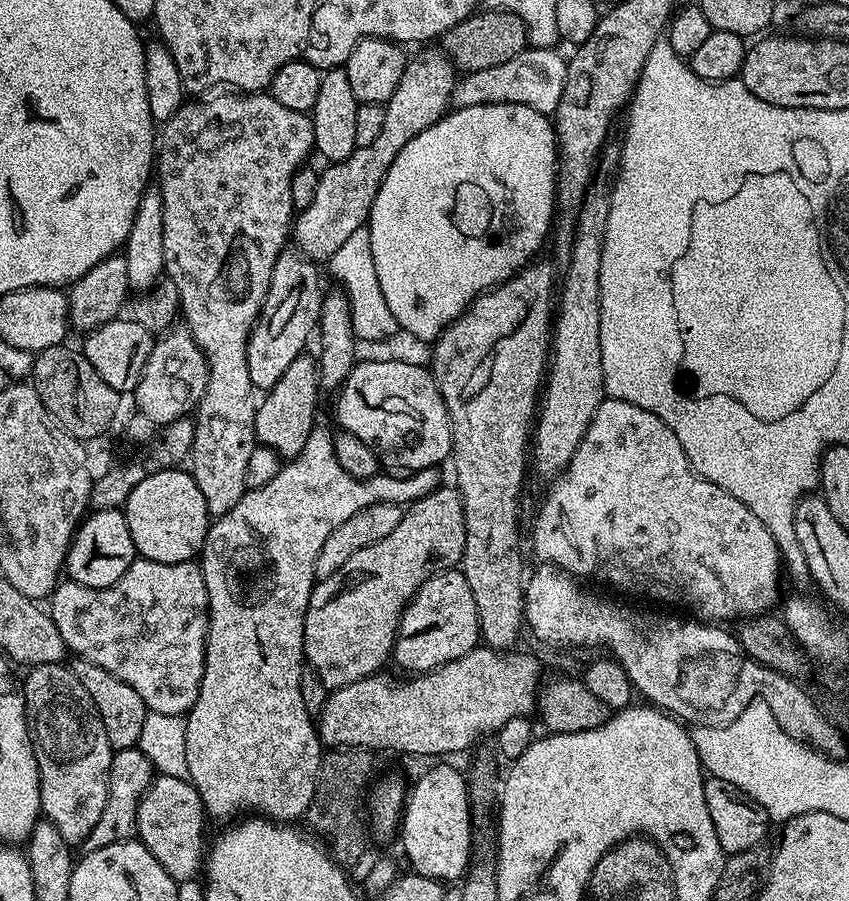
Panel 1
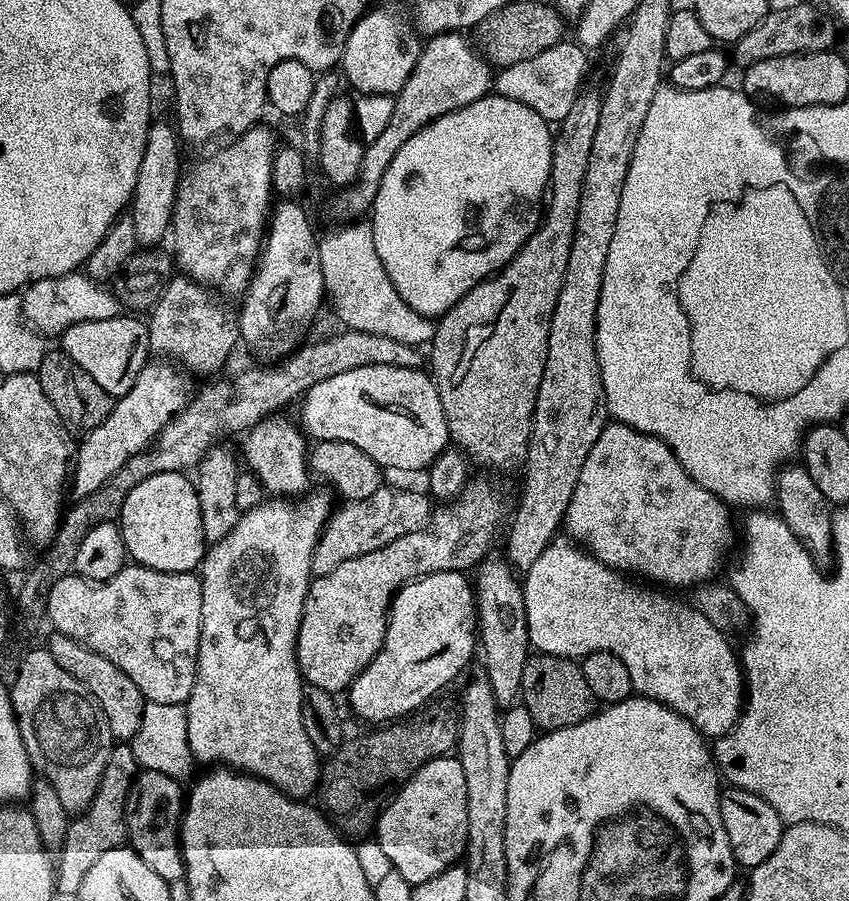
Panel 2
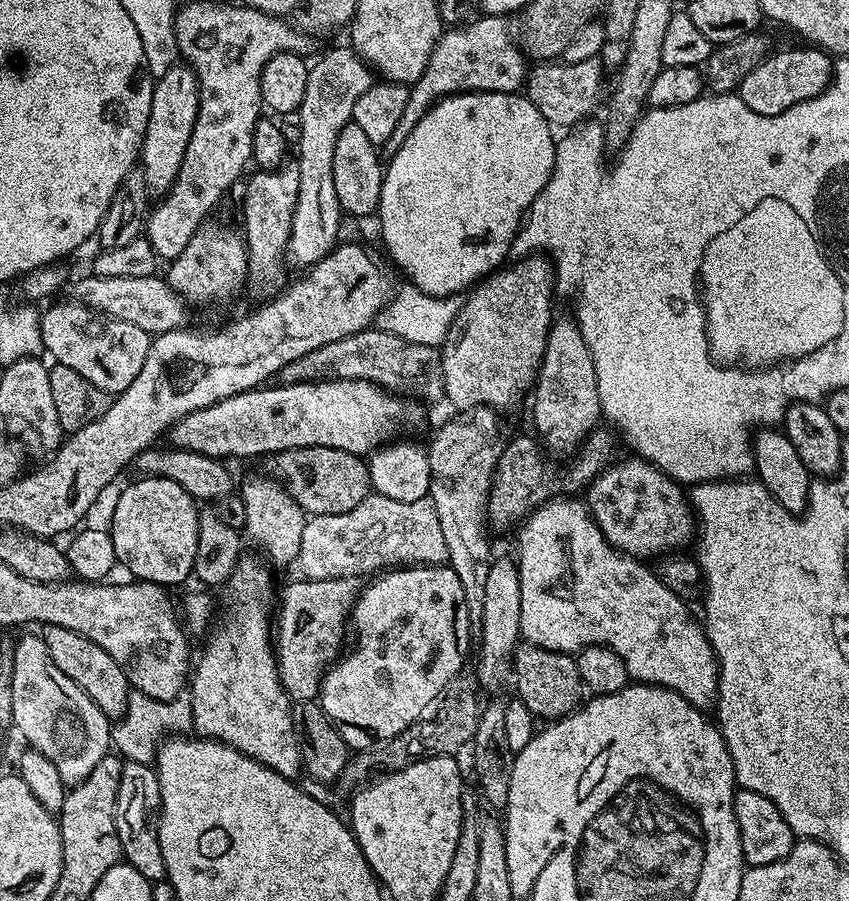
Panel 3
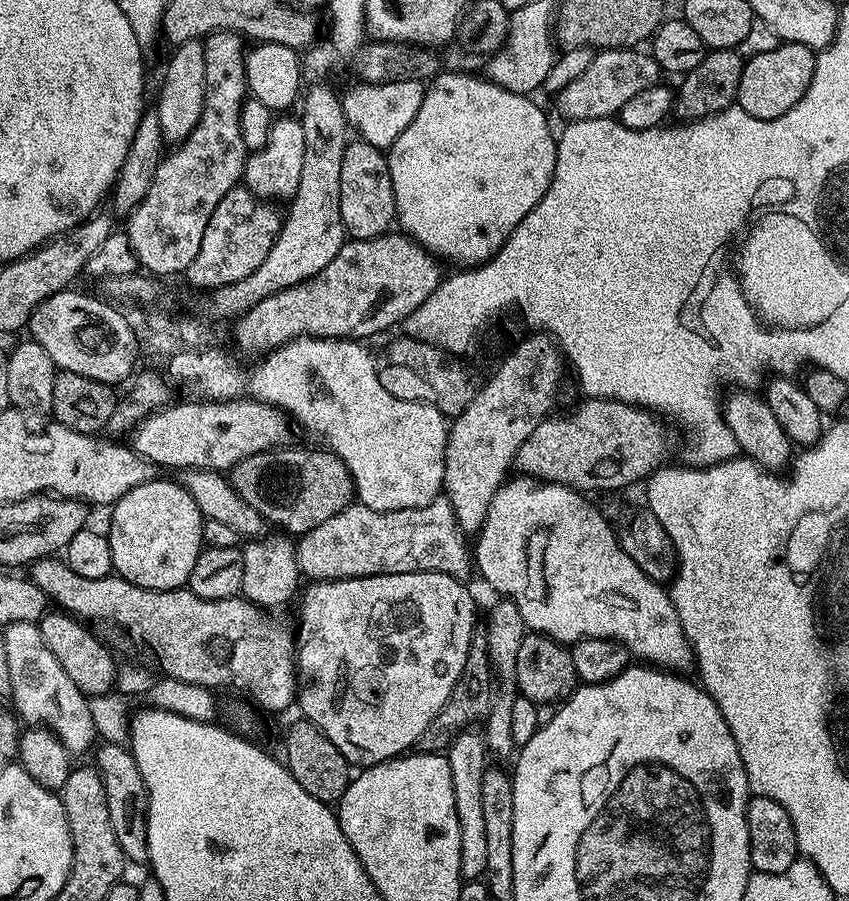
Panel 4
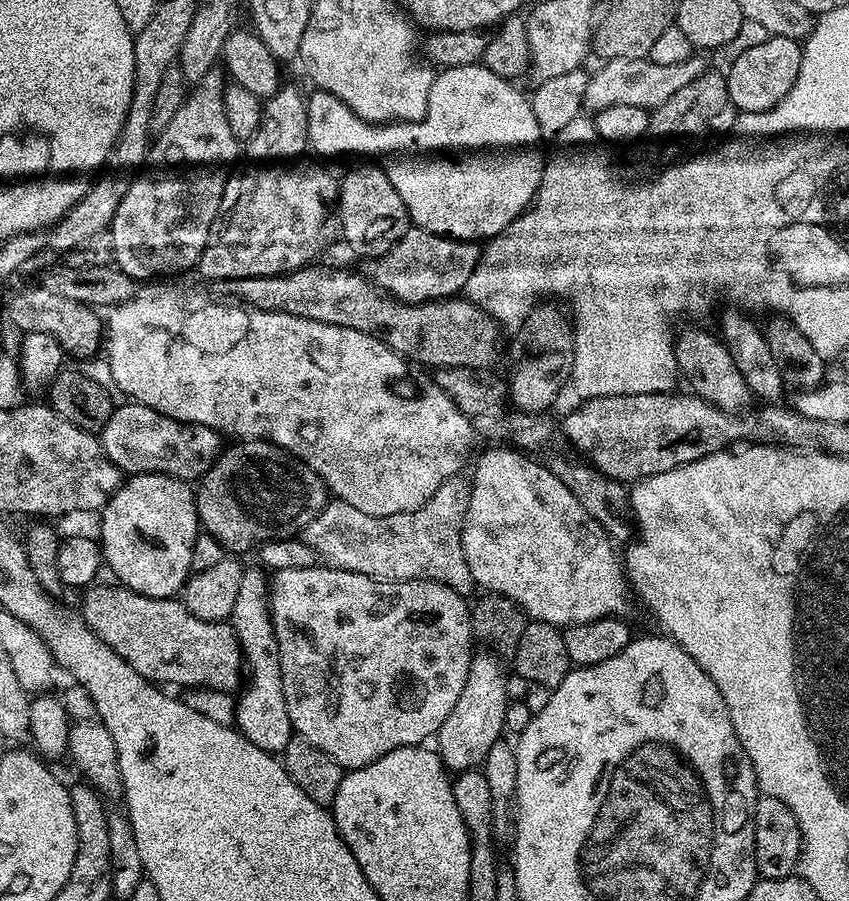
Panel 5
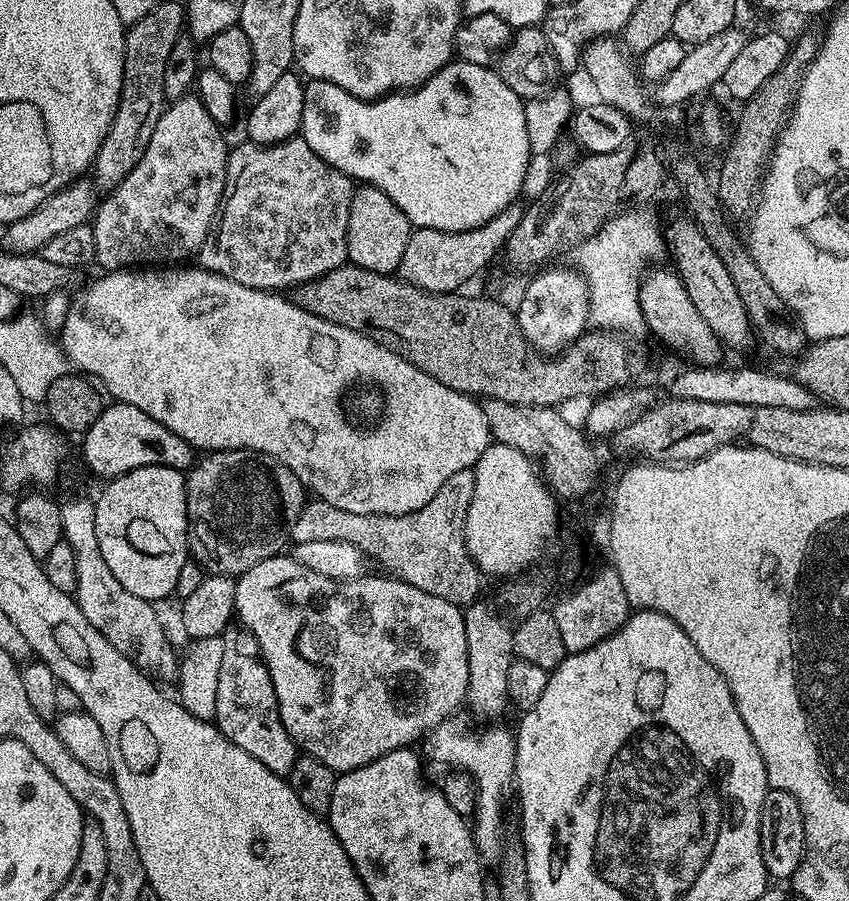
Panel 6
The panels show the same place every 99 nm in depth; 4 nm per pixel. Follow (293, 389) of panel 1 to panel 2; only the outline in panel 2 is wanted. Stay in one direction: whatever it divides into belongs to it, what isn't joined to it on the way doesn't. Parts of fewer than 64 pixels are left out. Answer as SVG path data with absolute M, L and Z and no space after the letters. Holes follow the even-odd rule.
M273 414L260 420L248 429L244 440L244 460L247 471L254 473L262 482L265 493L296 498L309 487L310 469L308 466L309 441L305 433L295 423L283 420L280 414Z

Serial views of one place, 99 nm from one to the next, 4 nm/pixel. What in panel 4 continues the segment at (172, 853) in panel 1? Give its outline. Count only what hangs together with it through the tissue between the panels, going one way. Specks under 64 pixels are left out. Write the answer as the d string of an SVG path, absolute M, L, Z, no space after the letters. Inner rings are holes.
M104 742L95 749L95 752L94 766L100 771L106 786L106 802L110 806L110 826L114 826L118 846L122 846L125 861L132 863L133 860L134 863L143 865L148 859L146 842L148 791L142 782L142 774L138 774L138 764L134 762L131 751L123 743Z

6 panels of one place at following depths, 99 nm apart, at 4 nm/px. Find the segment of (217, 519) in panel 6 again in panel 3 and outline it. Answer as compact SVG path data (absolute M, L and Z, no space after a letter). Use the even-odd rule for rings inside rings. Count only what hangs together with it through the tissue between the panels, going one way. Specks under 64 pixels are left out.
M330 446L291 448L275 453L274 460L275 475L308 516L346 514L346 510L354 510L354 506L373 491L365 457L355 456L346 450L334 450Z

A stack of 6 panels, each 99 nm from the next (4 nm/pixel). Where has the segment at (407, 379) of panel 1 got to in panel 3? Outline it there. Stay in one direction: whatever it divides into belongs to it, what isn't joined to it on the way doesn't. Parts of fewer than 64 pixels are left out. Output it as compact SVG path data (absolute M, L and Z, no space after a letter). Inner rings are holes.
M325 378L298 384L281 383L280 388L272 387L251 388L248 392L219 400L214 406L206 406L202 410L194 410L194 414L186 414L186 418L182 418L170 429L171 443L190 452L217 458L264 456L267 452L275 454L291 448L310 446L330 446L334 450L346 450L355 456L367 457L393 438L399 437L396 436L399 432L412 432L424 424L423 403L393 394L389 389L368 380Z

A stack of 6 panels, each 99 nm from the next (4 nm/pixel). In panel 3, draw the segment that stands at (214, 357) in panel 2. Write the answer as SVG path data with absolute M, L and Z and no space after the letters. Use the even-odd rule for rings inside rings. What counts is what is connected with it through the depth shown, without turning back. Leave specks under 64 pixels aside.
M205 222L200 225L186 248L167 266L166 279L170 287L185 301L196 304L212 304L215 300L228 300L248 278L248 243L243 231L222 224Z

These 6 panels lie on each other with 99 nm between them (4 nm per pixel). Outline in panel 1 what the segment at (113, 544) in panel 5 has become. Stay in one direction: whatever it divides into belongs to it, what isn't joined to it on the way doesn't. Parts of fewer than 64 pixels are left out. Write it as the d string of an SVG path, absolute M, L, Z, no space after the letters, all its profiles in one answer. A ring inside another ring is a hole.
M175 467L150 474L130 490L122 511L126 526L130 526L130 538L134 538L136 551L143 559L173 564L195 561L199 557L210 517L206 498L202 498L202 490L198 490L191 471Z

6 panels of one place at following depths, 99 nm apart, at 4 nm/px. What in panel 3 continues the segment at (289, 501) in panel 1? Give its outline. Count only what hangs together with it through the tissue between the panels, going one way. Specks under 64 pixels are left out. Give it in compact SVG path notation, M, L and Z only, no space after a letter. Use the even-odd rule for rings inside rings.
M244 554L236 563L236 569L230 574L226 591L233 608L216 629L213 627L207 633L209 636L204 644L204 653L201 654L197 664L195 661L194 671L190 676L192 728L197 737L218 740L226 746L237 748L242 754L254 758L262 766L283 776L299 777L304 760L300 751L298 734L295 732L292 721L294 704L289 700L280 681L280 666L274 647L272 576L254 557Z

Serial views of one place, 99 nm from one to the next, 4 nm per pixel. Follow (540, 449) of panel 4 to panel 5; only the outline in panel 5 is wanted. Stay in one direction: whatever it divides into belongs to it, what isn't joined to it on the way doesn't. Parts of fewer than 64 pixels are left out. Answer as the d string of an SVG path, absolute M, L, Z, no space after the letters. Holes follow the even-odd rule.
M673 390L670 392L651 392L650 394L630 394L629 396L595 396L592 400L585 400L576 408L568 417L564 420L564 436L577 448L580 452L585 452L589 456L587 459L591 461L593 465L599 471L603 472L605 477L609 481L615 482L615 480L632 480L631 482L639 482L644 480L647 476L653 476L654 474L662 474L666 470L674 470L678 466L683 464L689 464L695 460L701 460L706 458L710 454L715 452L723 452L729 447L729 445L736 446L741 442L755 442L758 444L766 444L769 446L791 446L793 448L799 448L801 450L807 449L808 444L812 440L812 431L814 431L814 425L810 418L800 416L795 410L788 410L780 408L782 406L764 406L761 412L754 412L752 414L729 414L723 412L720 408L715 408L713 404L708 404L702 397L695 394L687 394L688 396L679 396L679 391Z

